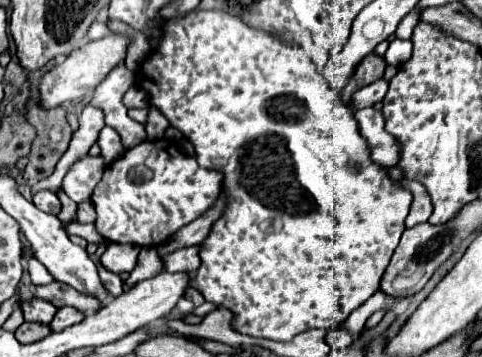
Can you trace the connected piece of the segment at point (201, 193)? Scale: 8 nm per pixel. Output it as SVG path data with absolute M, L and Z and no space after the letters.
M165 139L143 141L105 169L91 195L97 209L95 227L103 239L113 243L157 247L219 199L221 181L219 171L199 167L195 157L181 153L175 143L165 143Z

